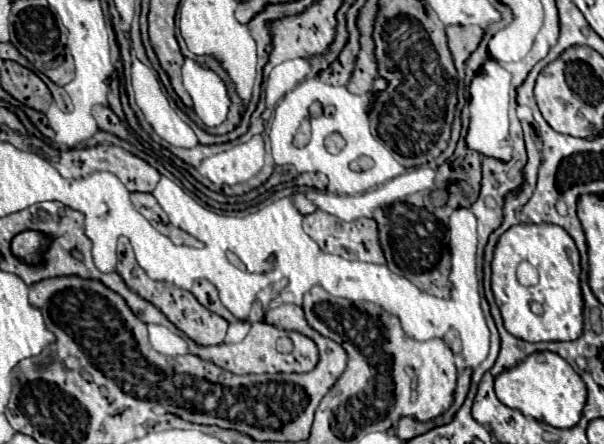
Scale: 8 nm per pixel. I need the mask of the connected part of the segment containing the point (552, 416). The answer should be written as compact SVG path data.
M534 352L512 368L506 368L494 378L494 392L502 404L520 410L538 422L554 428L572 428L586 404L586 384L574 368L554 352Z

